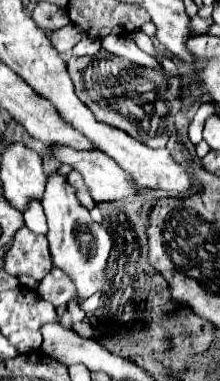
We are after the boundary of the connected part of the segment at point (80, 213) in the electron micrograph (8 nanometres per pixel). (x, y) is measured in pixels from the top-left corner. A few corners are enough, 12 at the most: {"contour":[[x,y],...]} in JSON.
{"contour":[[48,176],[42,206],[54,266],[80,298],[100,292],[112,238],[66,176]]}

